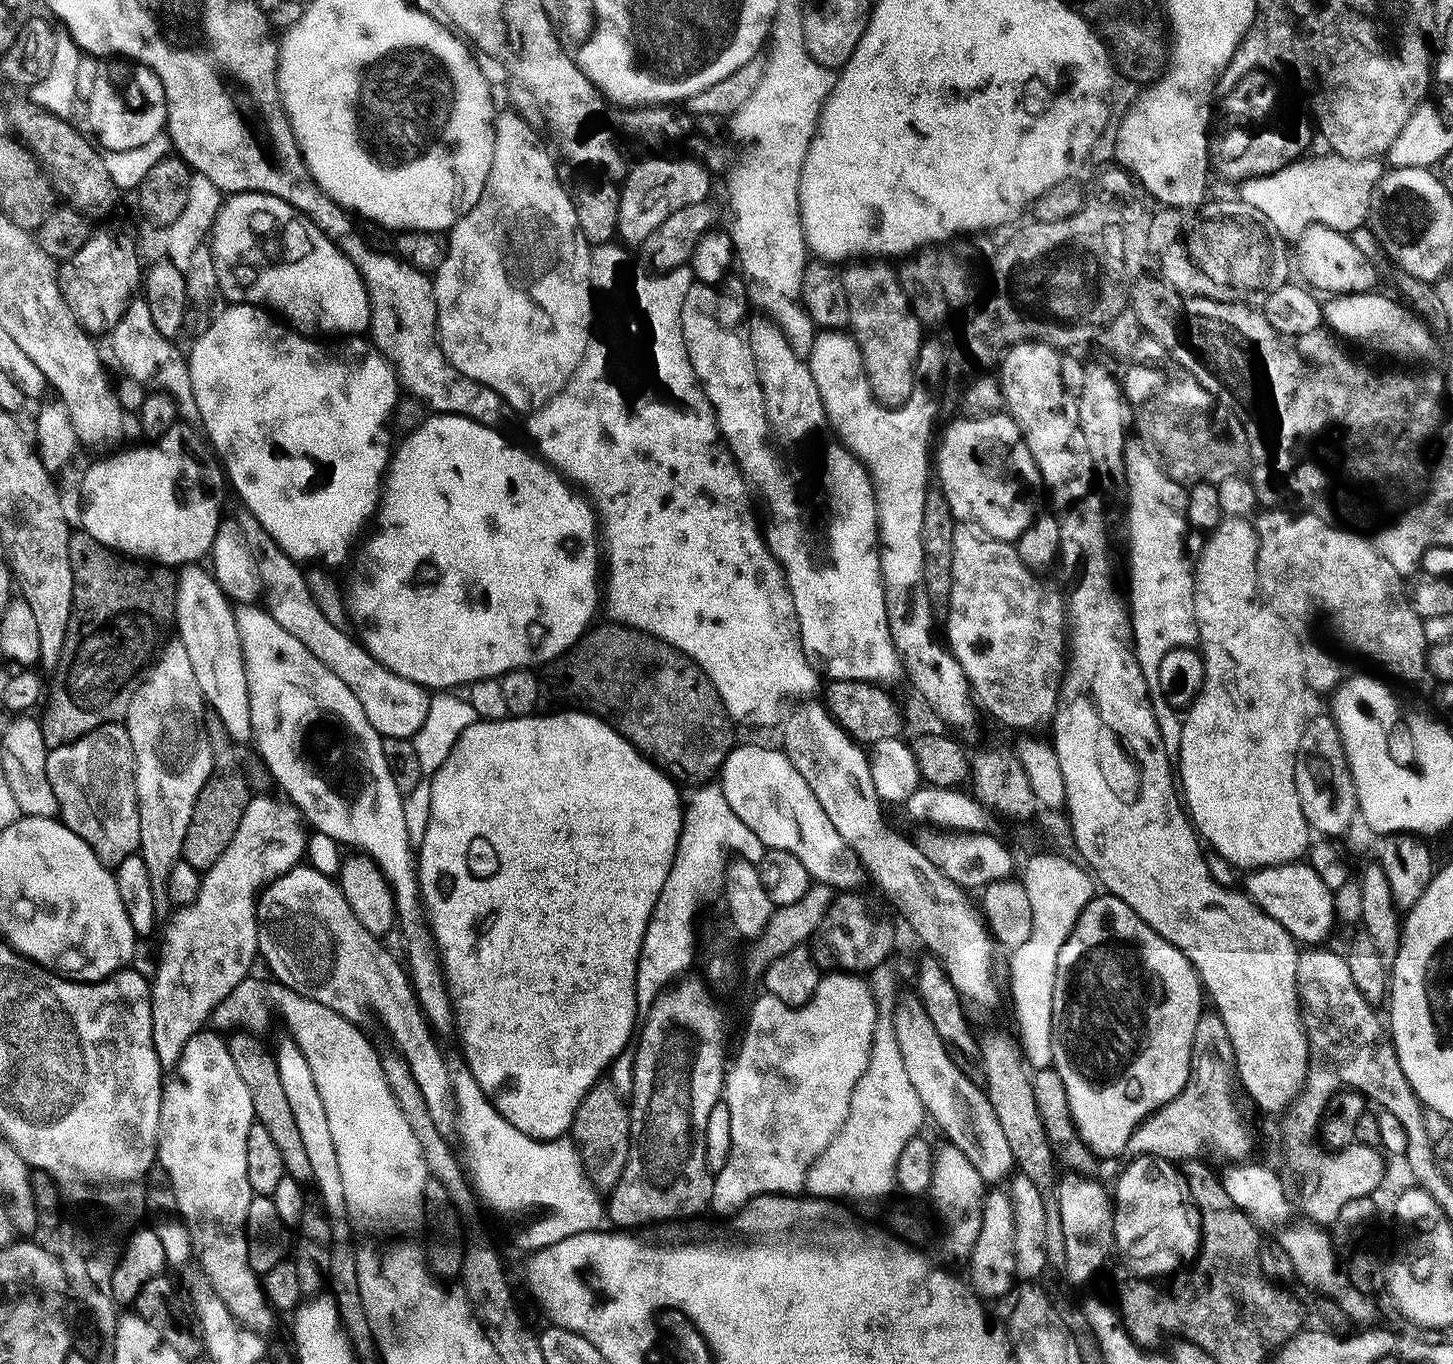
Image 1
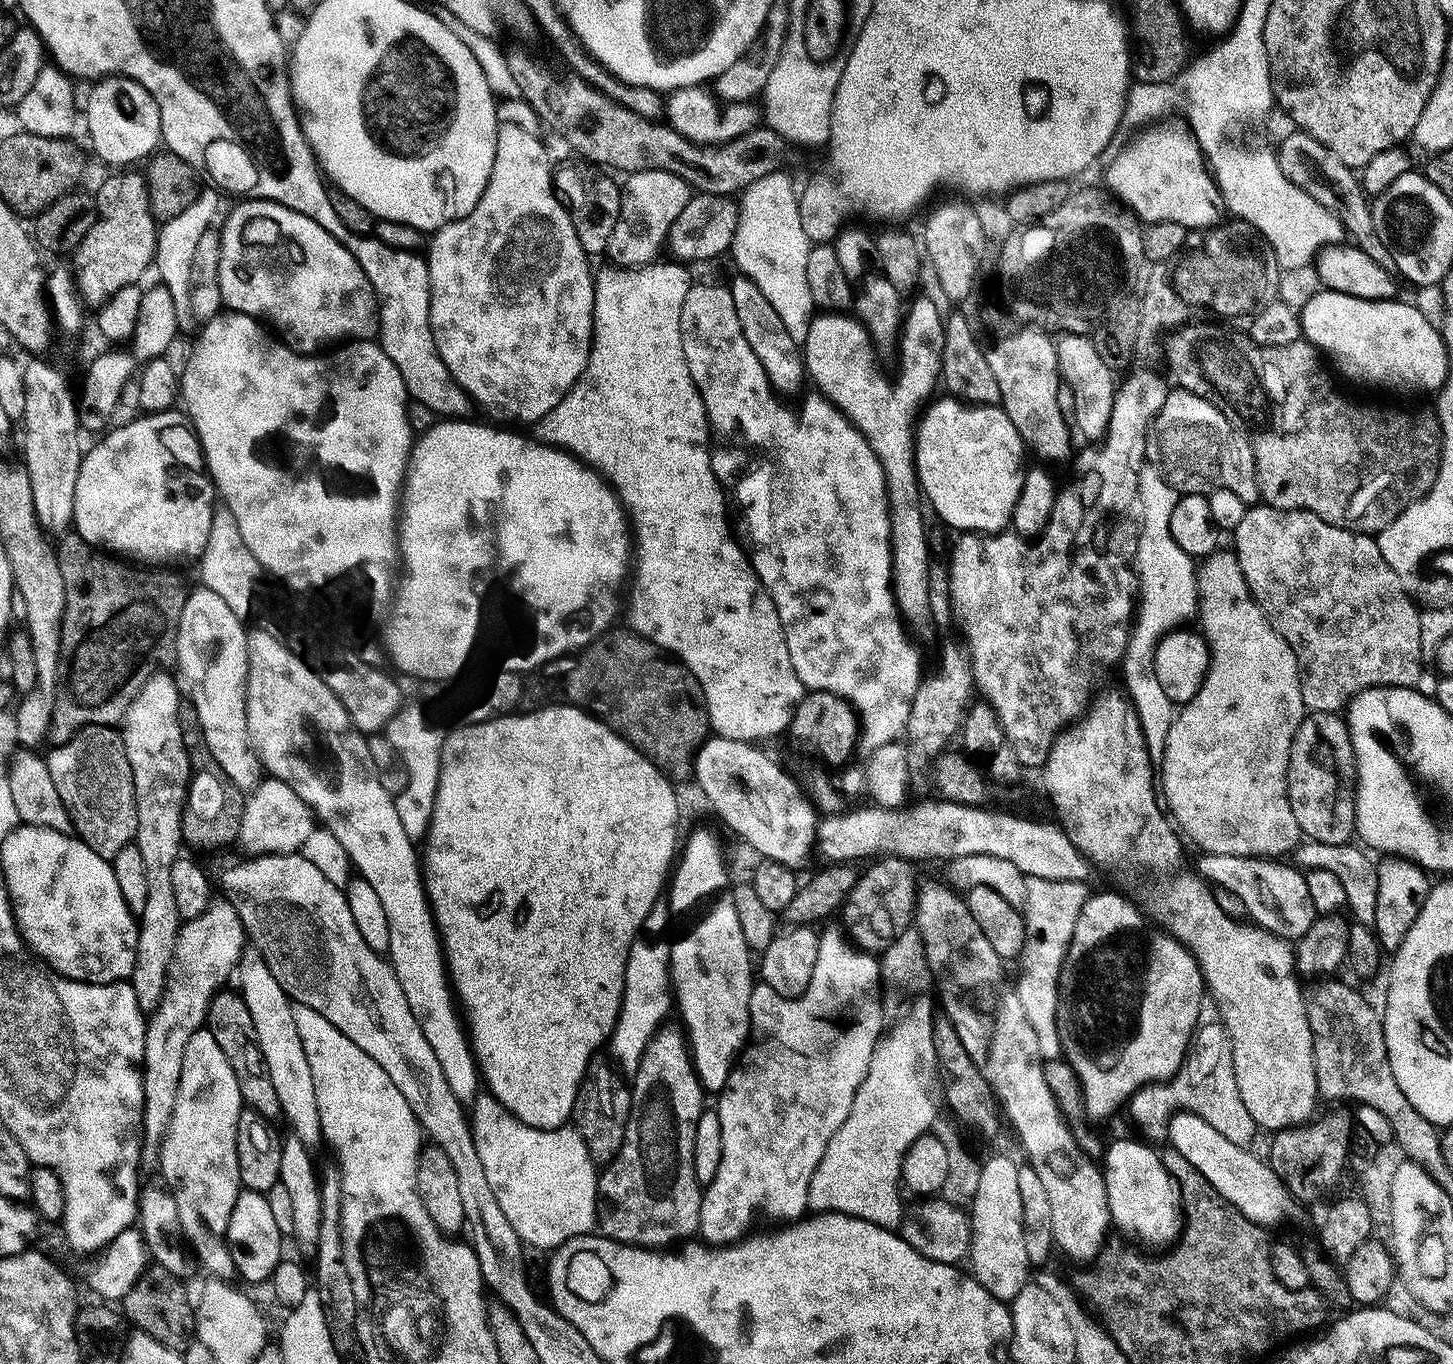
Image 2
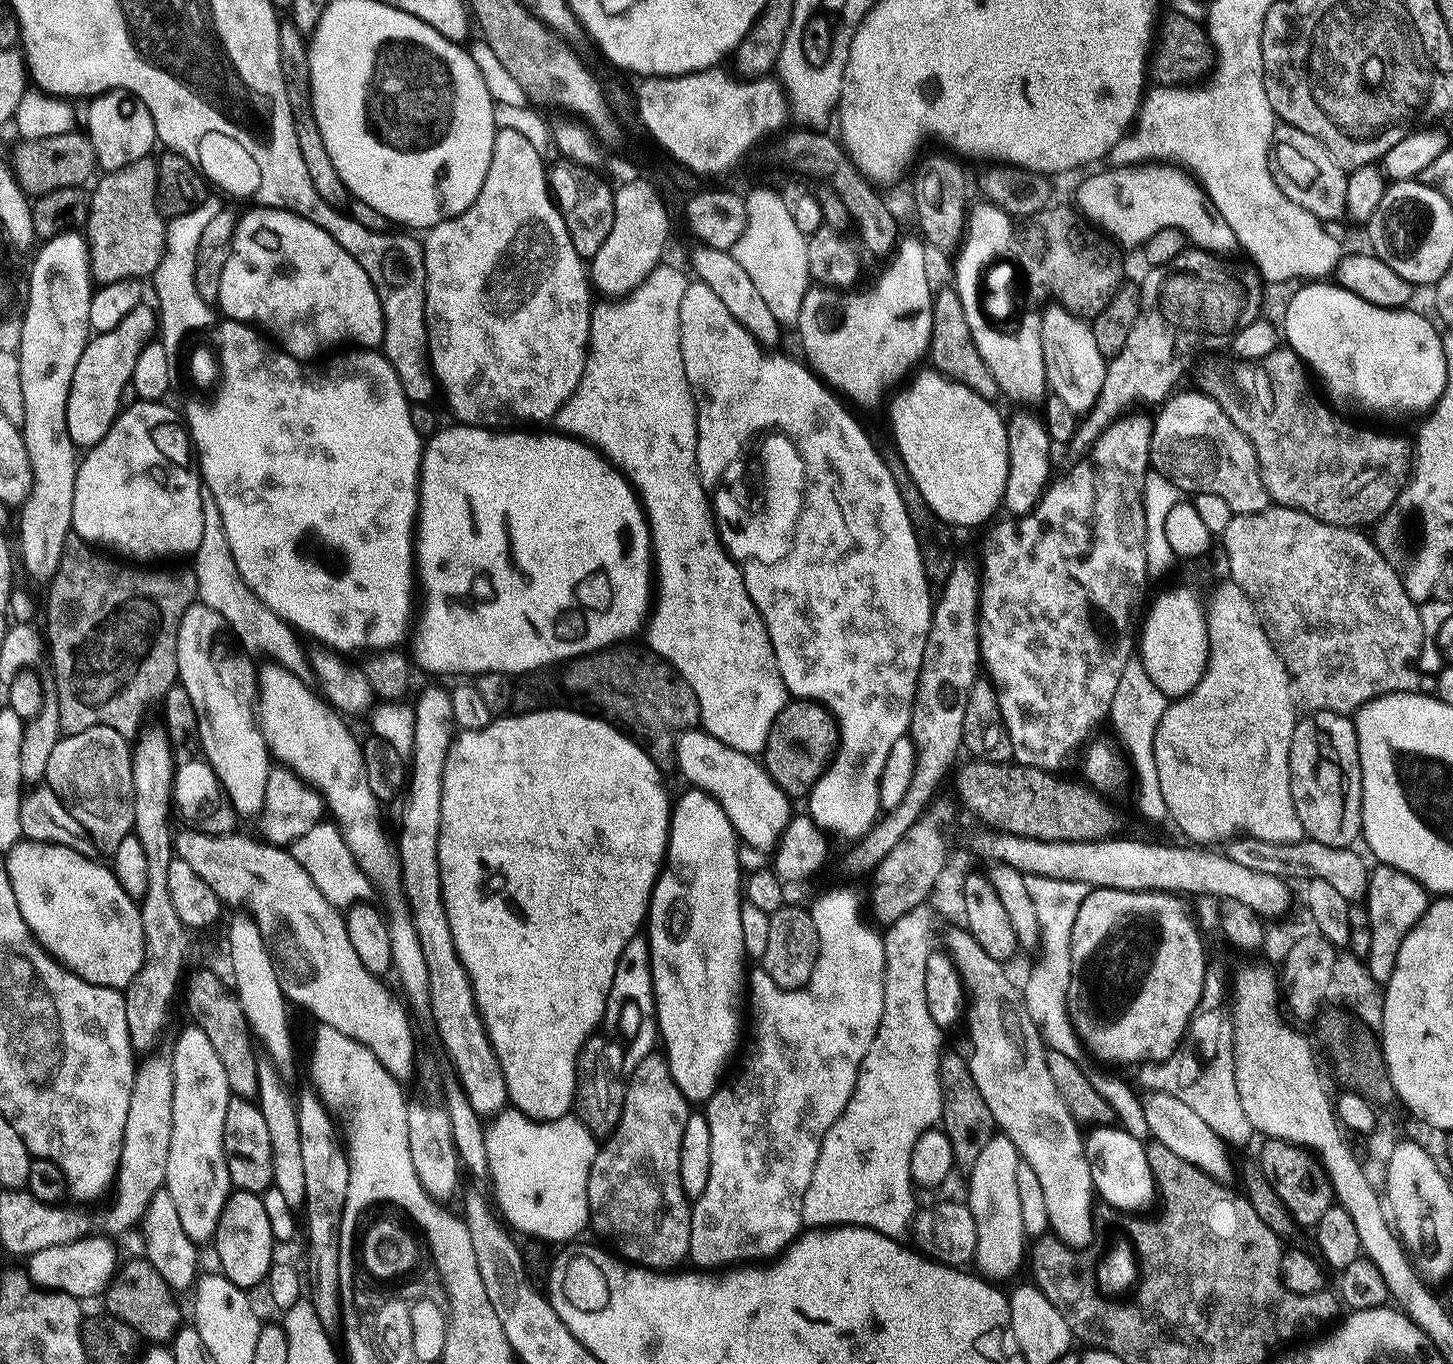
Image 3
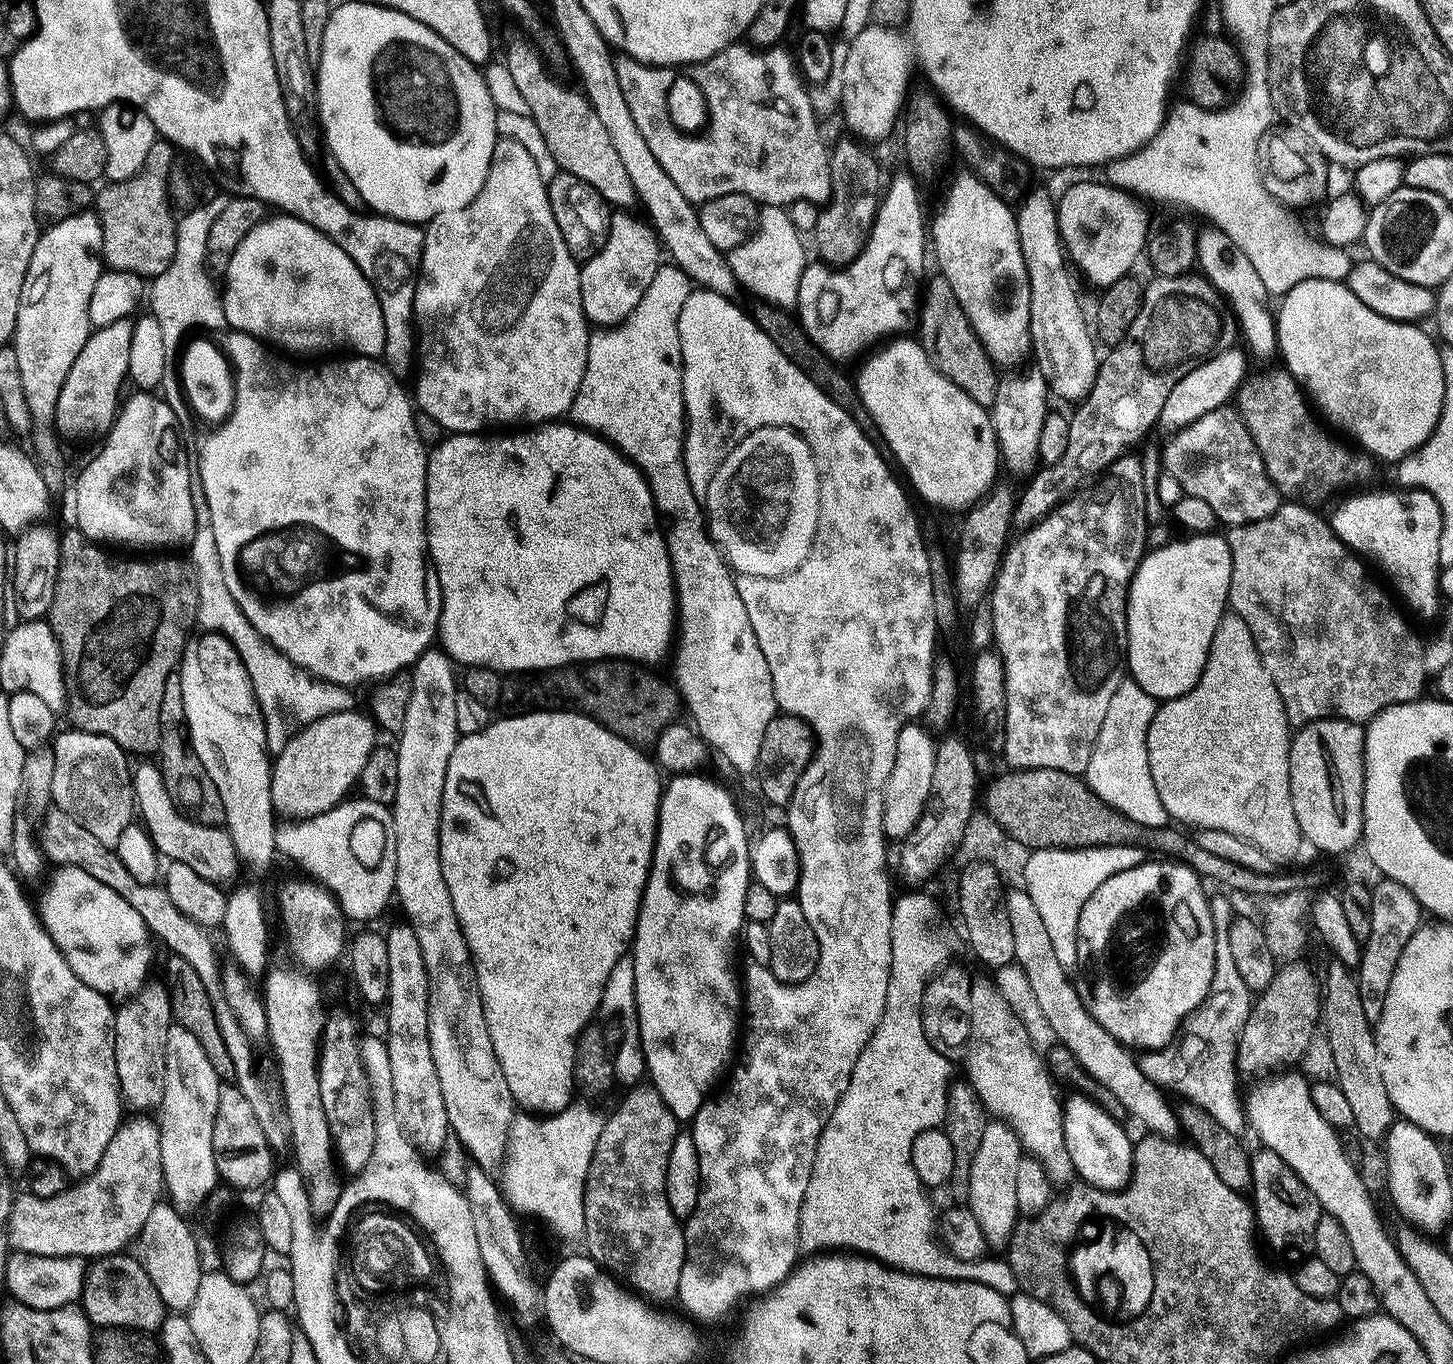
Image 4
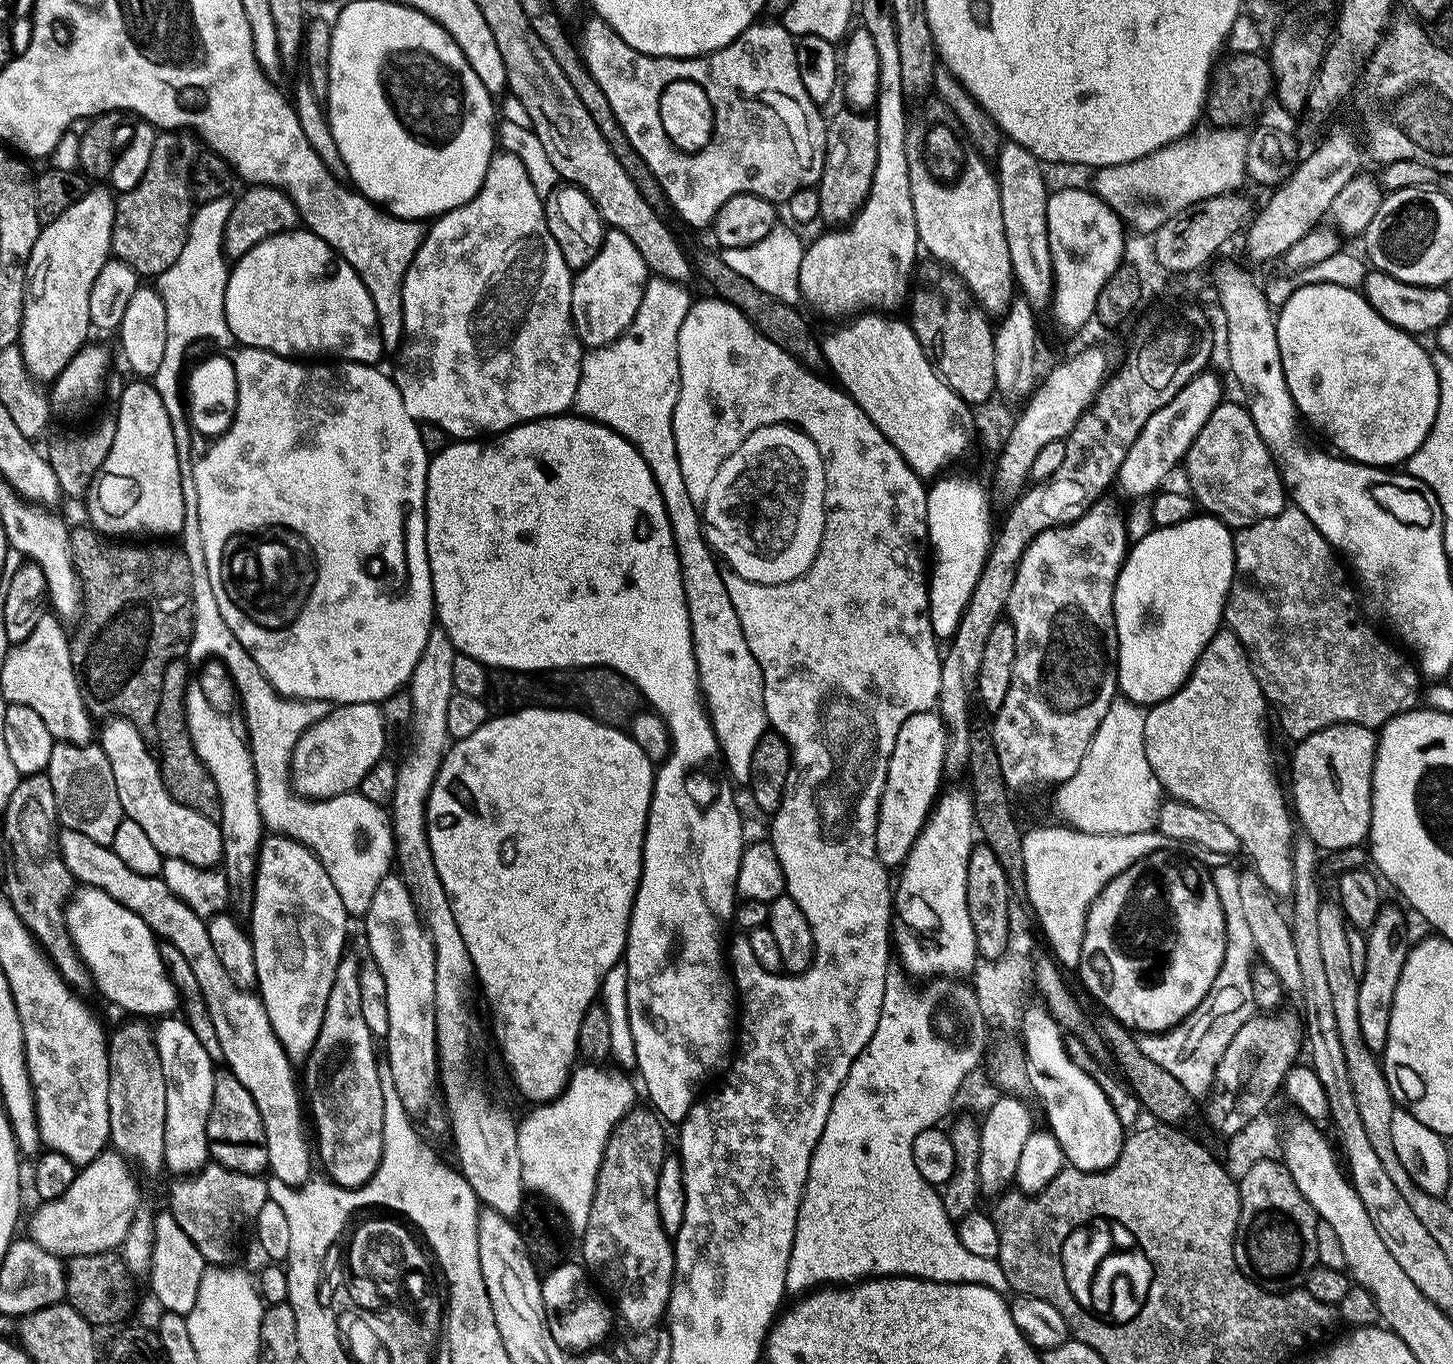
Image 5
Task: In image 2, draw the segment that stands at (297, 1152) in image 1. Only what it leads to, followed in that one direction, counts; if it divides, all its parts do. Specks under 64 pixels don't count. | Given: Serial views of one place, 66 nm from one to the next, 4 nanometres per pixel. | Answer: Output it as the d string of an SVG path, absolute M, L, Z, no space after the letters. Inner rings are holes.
M221 991L213 997L212 1004L208 1007L207 1031L212 1032L214 1042L218 1042L218 1046L222 1046L222 1054L226 1054L226 1058L238 1078L238 1086L242 1090L245 1105L251 1111L264 1117L265 1120L275 1121L275 1116L281 1115L278 1093L274 1091L274 1082L270 1082L264 1055L256 1041L253 1020L249 1018L248 1008L244 1005L243 999L235 991L232 991L233 993L228 991Z

